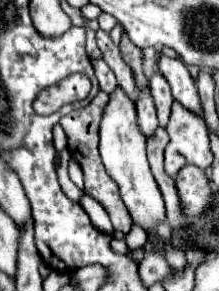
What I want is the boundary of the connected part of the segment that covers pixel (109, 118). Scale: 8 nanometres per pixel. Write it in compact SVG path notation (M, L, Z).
M116 88L116 92L110 96L110 102L104 110L104 118L100 124L100 156L106 166L106 172L120 188L120 196L132 216L132 222L144 228L144 232L148 232L150 242L158 240L158 234L152 232L160 222L166 220L164 200L146 160L146 138L138 128L134 102L128 100L120 88Z

